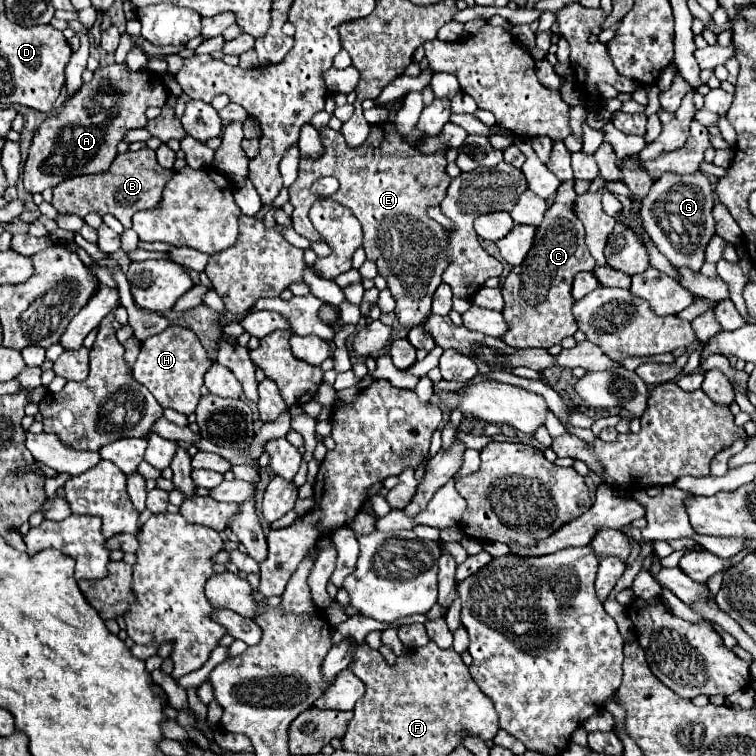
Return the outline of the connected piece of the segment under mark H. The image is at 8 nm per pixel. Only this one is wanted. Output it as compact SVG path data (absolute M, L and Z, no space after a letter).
M171 325L163 333L153 335L153 337L149 337L149 339L145 339L141 343L141 353L137 357L137 363L133 365L133 377L151 391L151 395L157 399L157 403L161 407L171 407L171 409L175 409L175 411L179 411L183 415L191 415L195 411L195 407L197 407L199 397L201 397L199 389L203 385L203 375L207 373L209 367L211 367L211 361L209 361L205 349L201 347L197 335L191 329Z

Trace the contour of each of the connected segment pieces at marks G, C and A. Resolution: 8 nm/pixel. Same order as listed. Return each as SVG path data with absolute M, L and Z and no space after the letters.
M701 171L687 177L667 173L659 181L655 181L647 197L643 197L639 217L647 235L653 239L657 249L667 255L671 265L691 267L693 271L699 271L703 265L705 245L715 235L715 221L711 215L713 205L715 189Z
M563 181L559 185L553 205L545 213L543 223L537 227L535 245L527 253L525 261L519 267L513 267L501 285L505 301L501 313L507 323L507 333L501 339L513 349L549 349L577 331L577 321L571 313L575 303L571 297L571 285L579 271L595 269L595 259L585 245L585 229L573 213L573 201L577 197L573 183L575 181Z
M125 65L97 69L89 83L83 83L53 115L35 131L29 157L23 167L23 185L29 193L41 193L65 179L89 173L105 173L117 155L123 133L147 125L147 107L163 107L167 89L163 77L149 71L129 73Z

